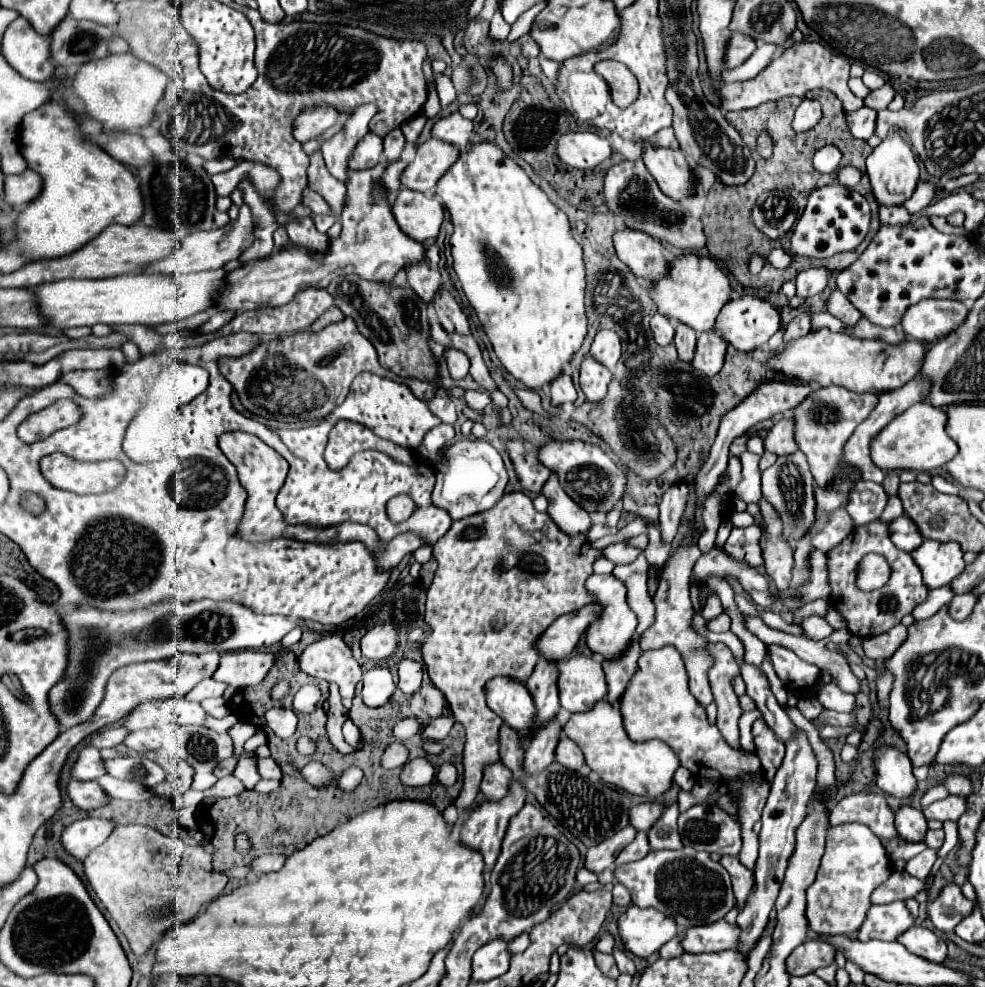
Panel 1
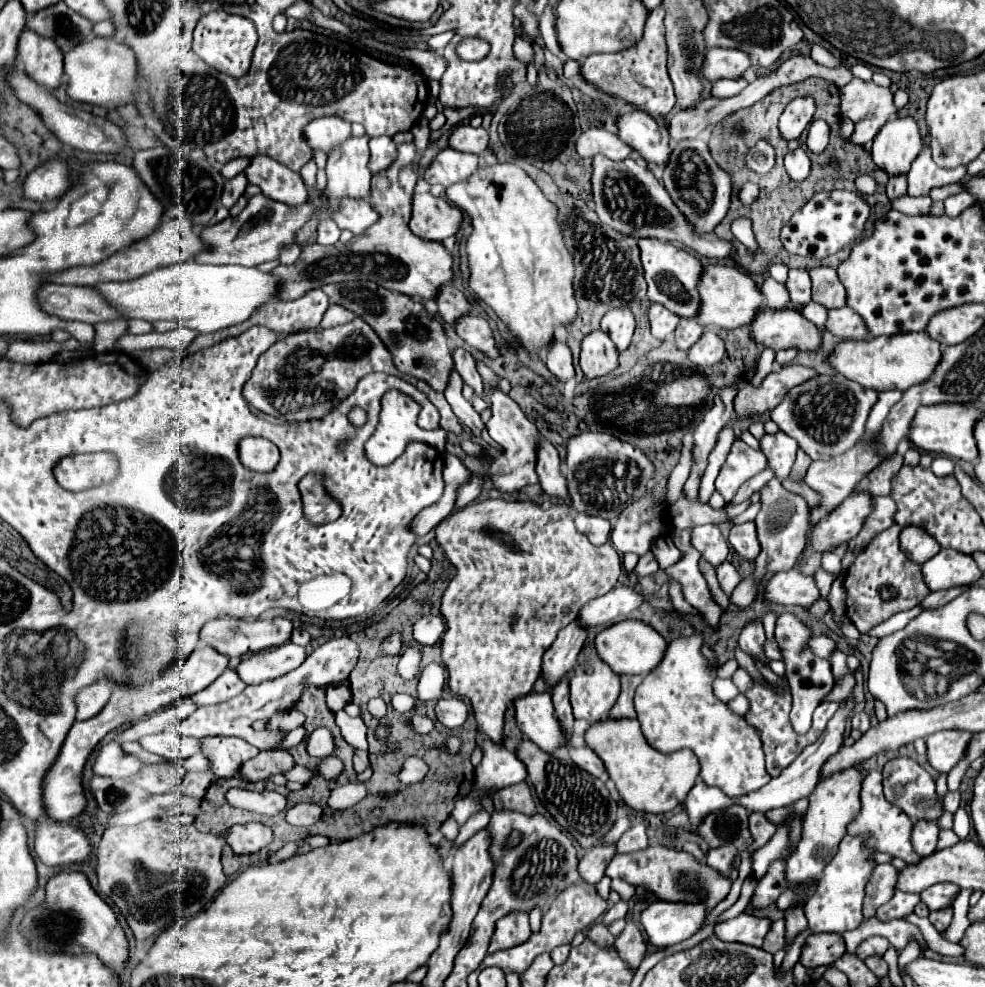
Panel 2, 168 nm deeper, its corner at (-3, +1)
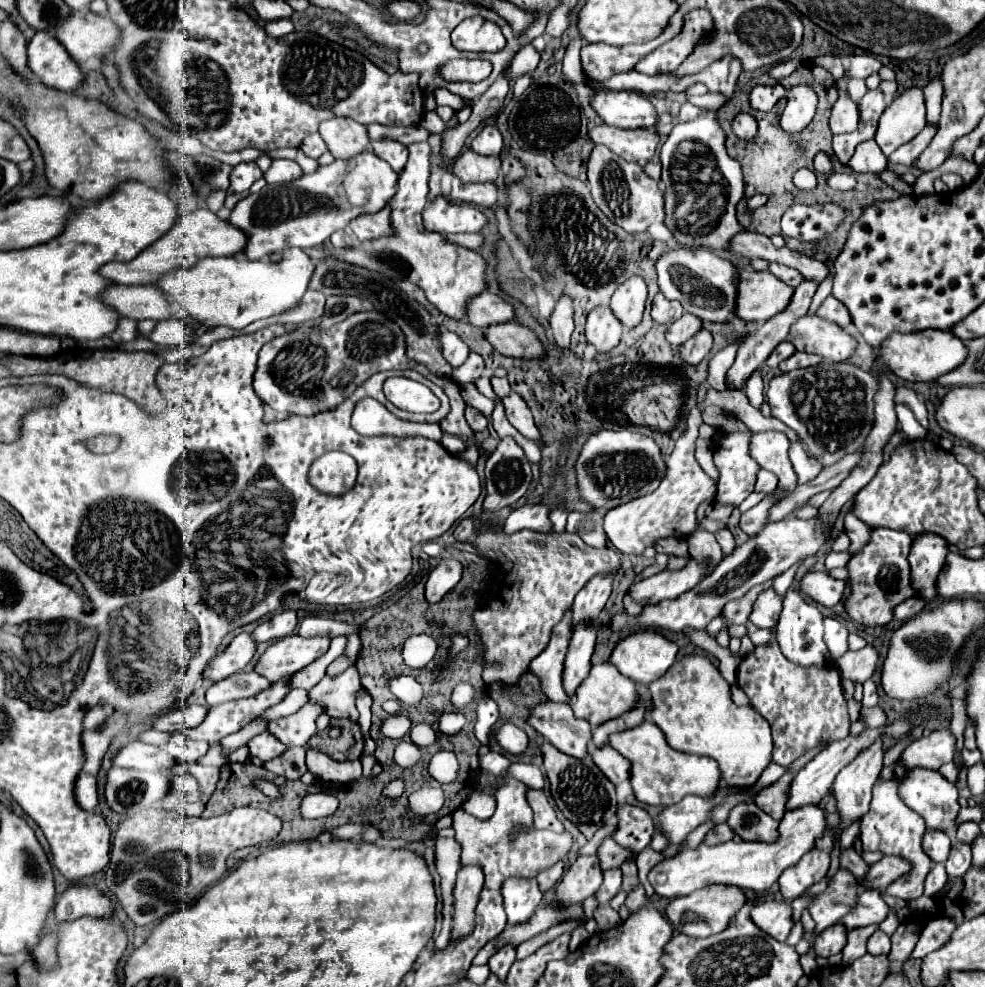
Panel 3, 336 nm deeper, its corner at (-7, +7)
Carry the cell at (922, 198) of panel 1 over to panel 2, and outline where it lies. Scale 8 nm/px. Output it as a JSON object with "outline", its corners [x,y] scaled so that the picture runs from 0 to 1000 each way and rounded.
{"outline":[[[939,138],[937,152],[925,167],[923,172],[923,190],[925,199],[941,199],[947,188],[959,188],[965,184],[976,184],[982,180],[982,168],[972,168],[968,172],[953,170],[946,162],[943,150],[943,138]]]}

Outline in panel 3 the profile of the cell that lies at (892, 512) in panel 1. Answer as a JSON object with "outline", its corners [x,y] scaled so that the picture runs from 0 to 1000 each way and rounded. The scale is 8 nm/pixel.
{"outline":[[[864,513],[864,515],[860,517],[860,523],[858,523],[858,539],[860,539],[862,547],[864,547],[864,553],[862,553],[860,559],[862,559],[864,563],[870,561],[870,559],[876,555],[876,551],[882,549],[882,541],[886,539],[886,533],[878,531],[876,527],[872,527],[866,517],[868,517],[868,515]]]}

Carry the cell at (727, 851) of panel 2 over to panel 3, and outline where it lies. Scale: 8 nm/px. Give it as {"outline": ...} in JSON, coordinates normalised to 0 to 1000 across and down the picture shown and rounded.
{"outline":[[[728,835],[722,843],[718,843],[714,855],[720,855],[720,857],[726,857],[726,855],[734,855],[734,853],[740,853],[744,849],[744,841],[738,837],[738,835]]]}

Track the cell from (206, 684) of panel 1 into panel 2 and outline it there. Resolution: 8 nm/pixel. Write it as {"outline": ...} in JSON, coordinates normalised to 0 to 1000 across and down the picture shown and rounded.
{"outline":[[[230,679],[228,683],[224,683],[214,695],[210,695],[208,699],[200,701],[194,705],[194,709],[200,713],[200,715],[208,715],[208,713],[222,713],[222,711],[228,711],[241,703],[245,703],[249,699],[249,691],[245,687],[241,687],[241,681],[239,679]]]}

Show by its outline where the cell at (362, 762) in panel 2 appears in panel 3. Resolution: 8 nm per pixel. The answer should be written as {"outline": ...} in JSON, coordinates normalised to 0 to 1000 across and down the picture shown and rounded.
{"outline":[[[314,760],[312,762],[312,780],[326,792],[352,794],[352,792],[362,790],[366,786],[366,770],[340,772],[332,764],[326,764],[322,760]]]}

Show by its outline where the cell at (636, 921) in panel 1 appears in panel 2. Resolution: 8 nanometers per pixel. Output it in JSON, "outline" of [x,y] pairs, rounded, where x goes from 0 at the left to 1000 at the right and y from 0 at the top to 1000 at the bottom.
{"outline":[[[665,914],[651,926],[651,936],[659,948],[659,954],[667,960],[689,956],[702,950],[720,928],[722,922],[714,914],[687,916]]]}

